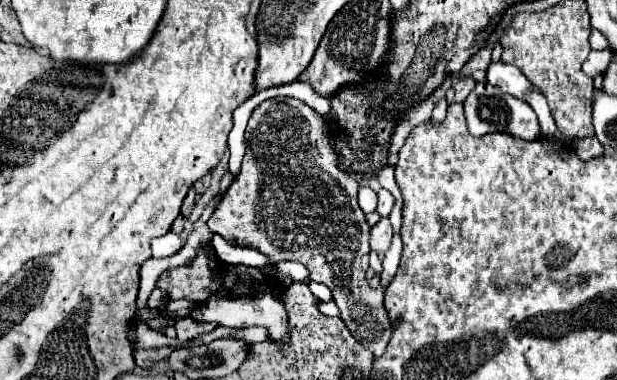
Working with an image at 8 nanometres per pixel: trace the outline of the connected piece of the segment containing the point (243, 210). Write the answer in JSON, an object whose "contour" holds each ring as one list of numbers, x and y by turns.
{"contour":[[276,97,264,101,254,109,246,127,246,155,238,177,224,193,218,209,208,219,210,231,224,237,228,243,248,247,266,255,268,263,296,261,308,267,310,281,324,283,332,289,332,299,340,309,340,317,346,323,352,337,380,357,390,339,390,321,384,309,384,289,370,287,366,281,368,271,368,235,370,227,362,209,358,207,358,183,346,171,338,167,334,149,330,147,330,135,324,119,312,111,304,101,290,97]]}

